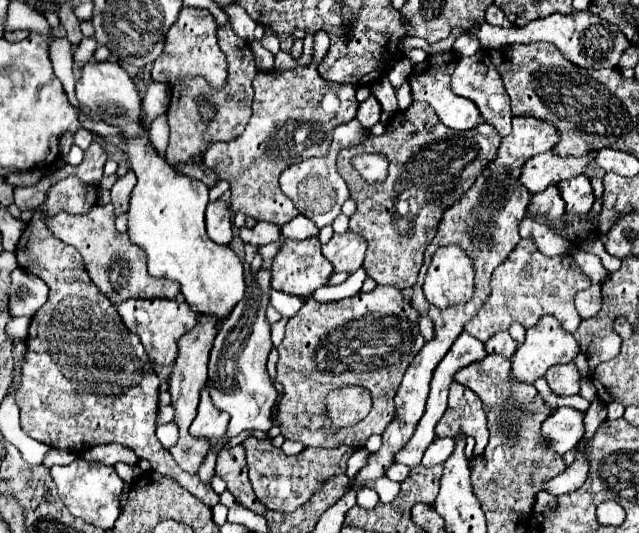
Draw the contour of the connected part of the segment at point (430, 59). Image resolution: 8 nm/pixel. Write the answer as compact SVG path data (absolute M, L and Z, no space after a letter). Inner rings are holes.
M442 51L442 53L428 55L422 63L414 65L414 69L408 77L408 83L410 83L410 89L412 89L412 99L414 101L428 103L446 127L464 131L464 129L472 129L480 123L480 113L478 113L478 109L472 101L460 99L452 93L452 89L450 89L450 71L452 71L454 63L456 63L456 57L454 57L452 51Z

